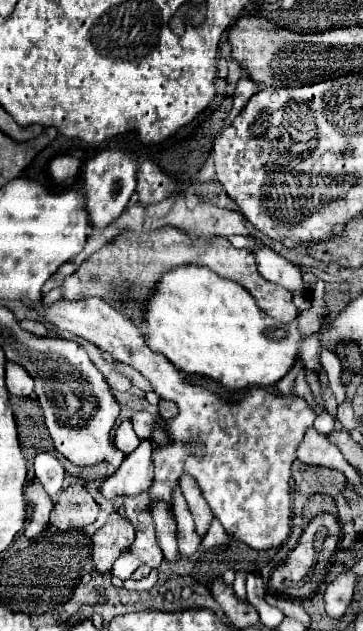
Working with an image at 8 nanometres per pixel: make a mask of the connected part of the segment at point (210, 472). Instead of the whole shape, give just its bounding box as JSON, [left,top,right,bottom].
[29,297,317,549]

